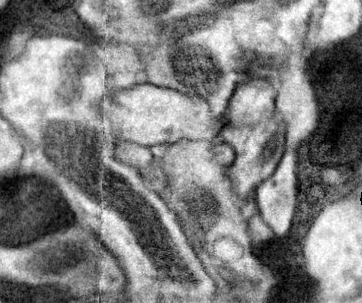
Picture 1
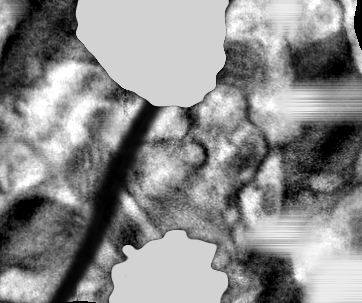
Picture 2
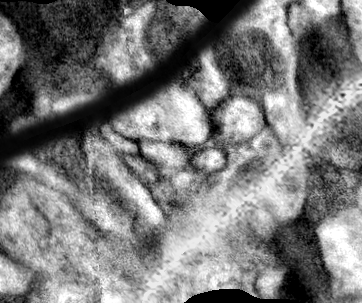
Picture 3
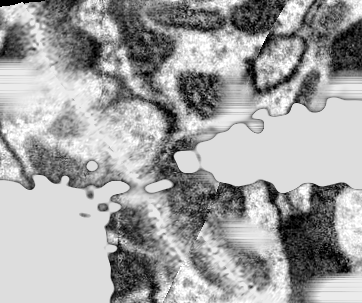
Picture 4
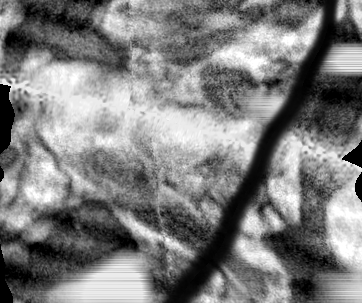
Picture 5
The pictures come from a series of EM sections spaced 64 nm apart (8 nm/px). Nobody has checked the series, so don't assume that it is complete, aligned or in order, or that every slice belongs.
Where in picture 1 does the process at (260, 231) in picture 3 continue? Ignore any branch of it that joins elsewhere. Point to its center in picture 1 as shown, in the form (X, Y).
(261, 233)

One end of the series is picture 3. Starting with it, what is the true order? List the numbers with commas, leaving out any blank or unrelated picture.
3, 2, 1, 5, 4

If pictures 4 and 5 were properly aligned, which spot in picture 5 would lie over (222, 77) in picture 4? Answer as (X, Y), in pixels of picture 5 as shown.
(252, 77)

